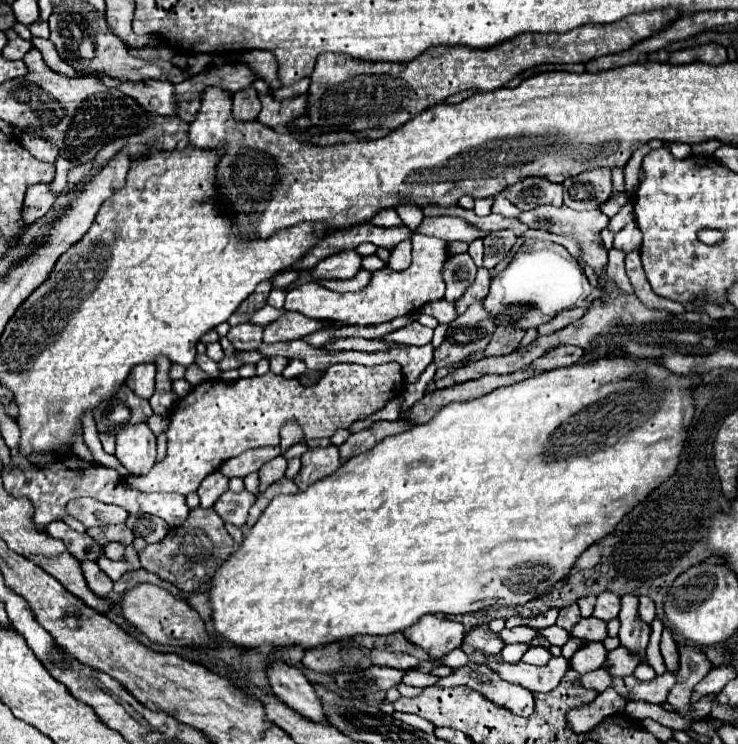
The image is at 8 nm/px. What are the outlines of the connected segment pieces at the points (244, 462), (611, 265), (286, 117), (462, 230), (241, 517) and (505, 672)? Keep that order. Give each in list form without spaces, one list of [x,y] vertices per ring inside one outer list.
[[[274,446],[274,448],[258,448],[258,450],[248,450],[248,452],[242,452],[240,456],[234,456],[230,460],[226,460],[222,466],[220,466],[220,472],[226,476],[226,478],[244,478],[248,476],[250,472],[256,472],[262,468],[262,464],[266,464],[268,460],[280,456],[280,446]]]
[[[612,248],[608,252],[608,263],[601,272],[601,277],[605,281],[613,281],[616,284],[616,288],[620,292],[626,292],[626,294],[632,294],[632,285],[626,274],[625,270],[625,256],[624,252]]]
[[[262,86],[258,90],[258,98],[260,98],[260,104],[262,104],[262,110],[260,110],[256,120],[260,124],[266,124],[268,128],[286,126],[288,122],[292,122],[294,118],[298,118],[304,112],[304,104],[306,104],[306,94],[296,96],[292,100],[286,100],[286,102],[272,100],[272,94],[268,92],[266,86]]]
[[[452,216],[424,218],[424,222],[420,224],[418,232],[422,232],[422,234],[434,234],[436,238],[442,238],[444,242],[462,240],[462,242],[468,242],[468,244],[472,240],[476,240],[476,238],[484,238],[486,236],[484,232],[476,230],[474,226],[470,226],[462,218],[452,218]]]
[[[228,490],[216,500],[216,504],[212,508],[224,522],[230,522],[230,524],[242,528],[246,524],[248,510],[254,502],[256,502],[256,496],[250,494],[248,490],[242,490],[238,494]]]
[[[492,656],[486,662],[486,666],[490,670],[494,670],[496,674],[500,674],[504,680],[516,682],[530,692],[554,690],[560,684],[566,670],[570,668],[568,662],[562,656],[560,658],[550,658],[550,662],[546,666],[532,666],[532,664],[524,664],[524,662],[508,664],[508,662],[500,660],[498,656]]]

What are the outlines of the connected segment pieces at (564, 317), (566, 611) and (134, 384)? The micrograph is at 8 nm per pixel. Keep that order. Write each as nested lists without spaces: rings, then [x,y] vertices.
[[[572,308],[572,310],[568,310],[568,312],[560,312],[554,320],[550,320],[548,324],[542,324],[542,326],[538,328],[538,336],[546,336],[546,334],[552,334],[552,332],[556,332],[556,330],[562,330],[564,326],[568,326],[568,324],[572,324],[574,320],[582,318],[584,314],[586,314],[584,308]]]
[[[570,604],[566,608],[560,610],[560,616],[556,620],[556,626],[562,626],[564,630],[572,630],[576,624],[580,622],[580,610],[578,610],[578,604]]]
[[[138,364],[132,370],[132,376],[128,376],[128,388],[140,396],[140,398],[150,398],[154,394],[154,376],[156,376],[156,366],[154,364]]]

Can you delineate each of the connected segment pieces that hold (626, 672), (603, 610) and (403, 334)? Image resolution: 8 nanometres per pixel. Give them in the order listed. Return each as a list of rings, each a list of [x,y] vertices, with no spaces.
[[[616,648],[612,652],[608,652],[608,658],[606,658],[606,670],[610,676],[614,678],[626,678],[634,672],[634,668],[638,666],[636,664],[636,658],[626,650],[626,648]]]
[[[604,592],[596,600],[596,606],[594,606],[592,616],[594,618],[600,618],[604,622],[610,622],[610,620],[618,618],[618,612],[620,612],[620,596]]]
[[[410,322],[404,328],[384,336],[384,340],[394,340],[394,342],[402,342],[408,346],[424,346],[428,342],[432,342],[432,328],[422,326],[420,322]]]

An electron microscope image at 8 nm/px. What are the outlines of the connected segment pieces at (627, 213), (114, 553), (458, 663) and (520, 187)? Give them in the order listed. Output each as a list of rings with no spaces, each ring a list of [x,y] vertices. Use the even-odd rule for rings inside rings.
[[[630,200],[630,204],[626,204],[612,220],[610,220],[610,224],[608,224],[608,230],[612,232],[612,234],[618,234],[628,222],[632,222],[634,220],[634,216],[632,216],[632,200]]]
[[[110,542],[110,544],[106,544],[104,548],[105,556],[112,560],[121,560],[124,550],[124,544],[120,544],[120,542]]]
[[[456,648],[456,650],[452,650],[448,656],[444,656],[440,662],[442,662],[444,666],[450,666],[450,668],[464,668],[464,666],[470,664],[472,660],[470,660],[468,654],[464,654],[460,648]]]
[[[528,178],[502,192],[520,210],[532,210],[540,204],[562,206],[562,184],[548,182],[546,178]]]

